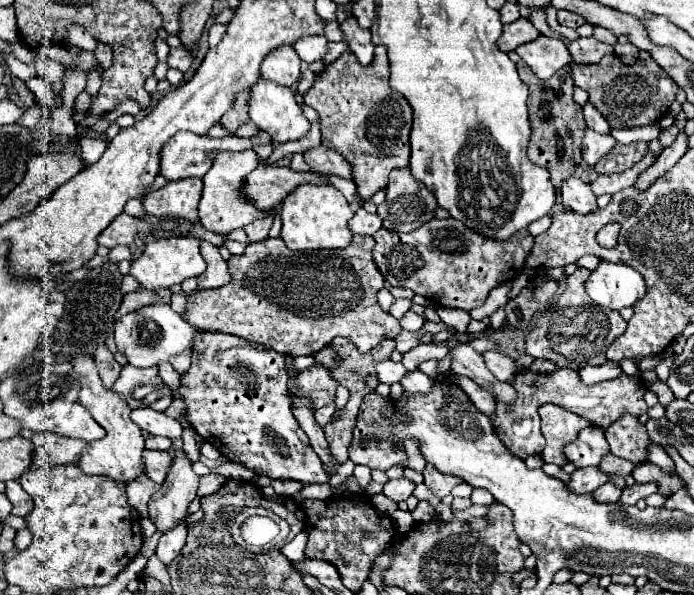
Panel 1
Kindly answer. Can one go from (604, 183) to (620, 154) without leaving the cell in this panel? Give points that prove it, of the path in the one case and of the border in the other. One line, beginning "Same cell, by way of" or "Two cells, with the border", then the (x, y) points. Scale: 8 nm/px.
Two cells, with the border (600, 174), (628, 171), (637, 163), (640, 163), (641, 159), (650, 152)

